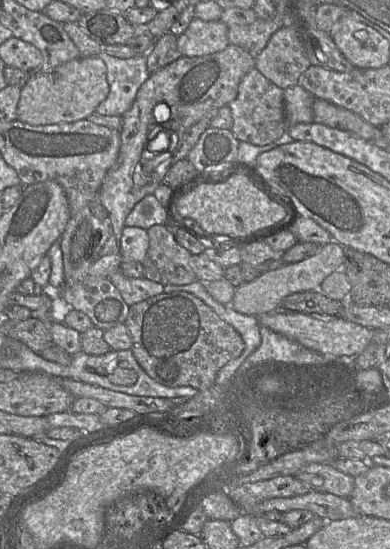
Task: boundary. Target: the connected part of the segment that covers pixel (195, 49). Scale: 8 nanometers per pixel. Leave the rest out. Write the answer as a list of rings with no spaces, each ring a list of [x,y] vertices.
[[[194,17],[177,40],[182,56],[201,57],[225,50],[229,45],[228,27],[218,21],[203,21]]]

